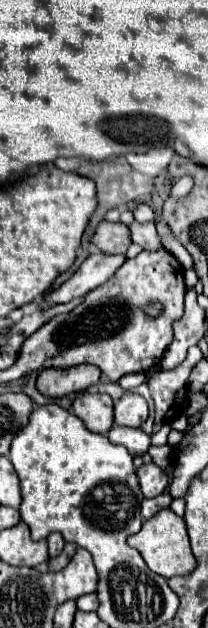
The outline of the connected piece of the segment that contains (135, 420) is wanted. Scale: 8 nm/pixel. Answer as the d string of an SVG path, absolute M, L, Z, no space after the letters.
M126 392L114 404L114 422L120 426L134 426L140 428L148 418L148 404L142 396Z

